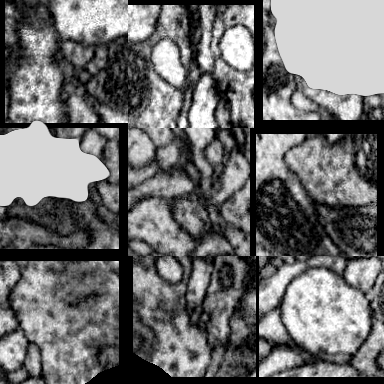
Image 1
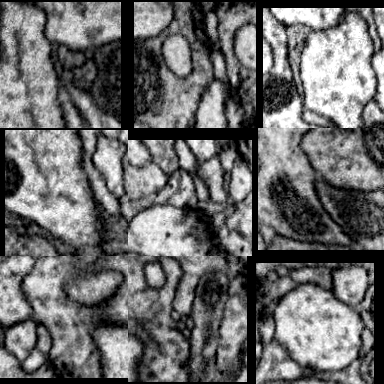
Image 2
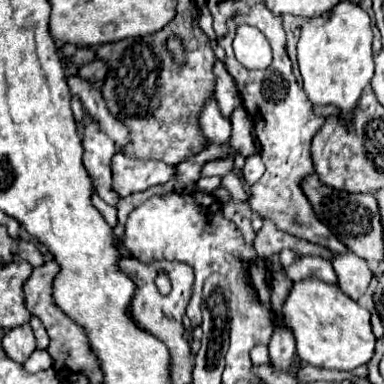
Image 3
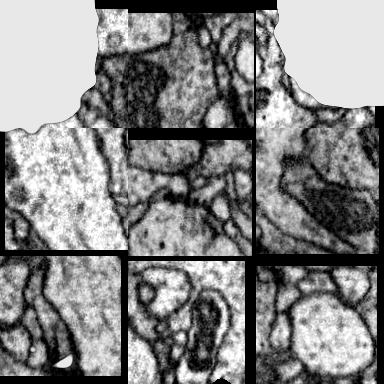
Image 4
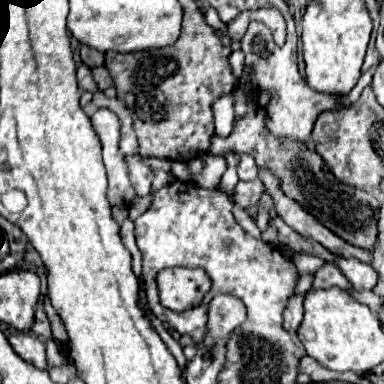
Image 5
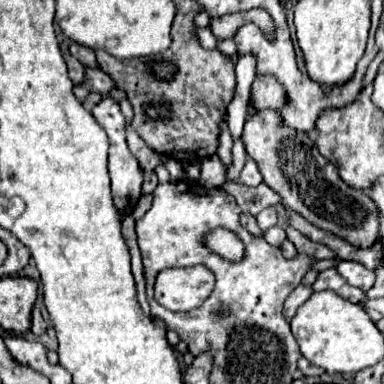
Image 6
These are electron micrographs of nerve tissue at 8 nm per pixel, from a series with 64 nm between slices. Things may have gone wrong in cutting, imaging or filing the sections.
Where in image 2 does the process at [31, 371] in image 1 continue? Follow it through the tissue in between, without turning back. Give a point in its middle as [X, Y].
[44, 342]

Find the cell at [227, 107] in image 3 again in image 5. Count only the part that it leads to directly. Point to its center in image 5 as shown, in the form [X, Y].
[224, 108]

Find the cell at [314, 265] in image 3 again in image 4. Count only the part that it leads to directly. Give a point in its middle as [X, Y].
[316, 282]

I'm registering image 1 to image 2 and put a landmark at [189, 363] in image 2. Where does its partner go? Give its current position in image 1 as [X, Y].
[202, 357]

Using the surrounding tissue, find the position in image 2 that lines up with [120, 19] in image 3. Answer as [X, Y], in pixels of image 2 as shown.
[109, 23]

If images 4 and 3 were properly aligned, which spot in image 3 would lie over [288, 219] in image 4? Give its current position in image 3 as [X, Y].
[289, 214]

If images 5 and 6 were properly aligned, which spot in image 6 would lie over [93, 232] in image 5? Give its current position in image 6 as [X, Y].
[90, 234]

